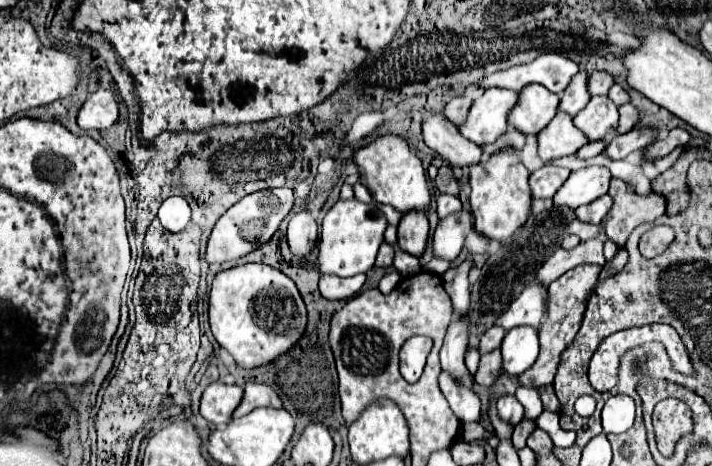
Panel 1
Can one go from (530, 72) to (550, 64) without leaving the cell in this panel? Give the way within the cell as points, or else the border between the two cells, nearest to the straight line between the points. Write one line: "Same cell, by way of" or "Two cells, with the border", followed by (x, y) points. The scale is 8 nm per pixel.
Same cell, by way of (540, 64)

